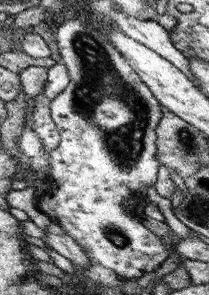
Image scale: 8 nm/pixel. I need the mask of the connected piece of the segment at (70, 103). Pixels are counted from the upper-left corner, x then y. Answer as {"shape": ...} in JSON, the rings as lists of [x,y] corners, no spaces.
{"shape":[[[71,16],[57,27],[55,40],[58,54],[68,70],[68,84],[50,100],[50,116],[59,141],[49,152],[50,175],[46,179],[50,186],[34,204],[41,213],[63,228],[90,261],[96,261],[122,278],[137,279],[154,271],[169,255],[168,248],[144,228],[138,216],[122,209],[123,199],[141,197],[143,189],[155,183],[155,130],[162,116],[161,105],[122,54],[108,42],[102,28]]]}

